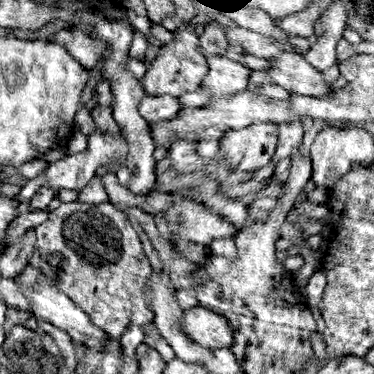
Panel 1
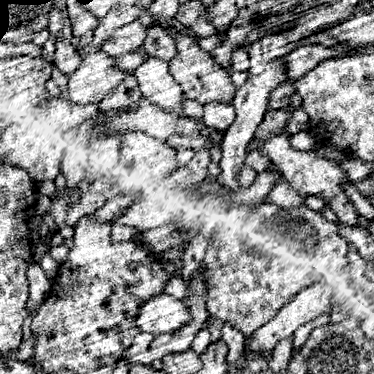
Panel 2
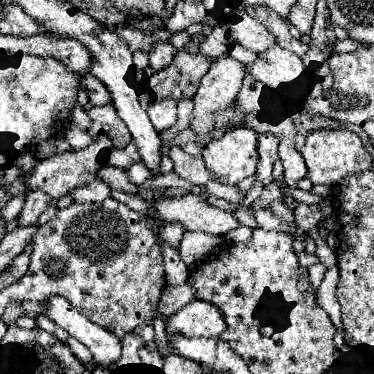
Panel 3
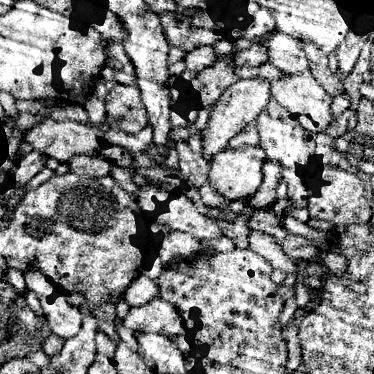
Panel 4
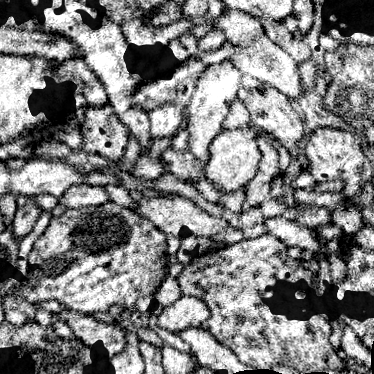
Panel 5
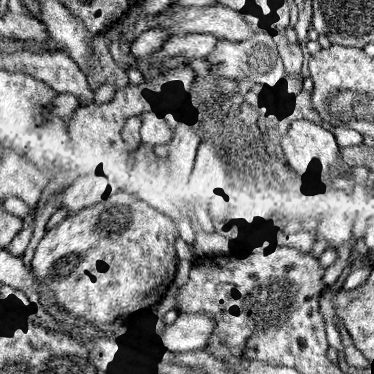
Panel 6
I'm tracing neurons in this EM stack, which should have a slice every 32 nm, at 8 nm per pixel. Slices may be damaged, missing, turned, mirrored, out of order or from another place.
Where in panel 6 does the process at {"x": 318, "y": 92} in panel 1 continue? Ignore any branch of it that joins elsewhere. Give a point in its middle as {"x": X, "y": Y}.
{"x": 260, "y": 60}

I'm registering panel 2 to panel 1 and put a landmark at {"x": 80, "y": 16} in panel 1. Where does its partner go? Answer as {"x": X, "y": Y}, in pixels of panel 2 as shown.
{"x": 302, "y": 32}

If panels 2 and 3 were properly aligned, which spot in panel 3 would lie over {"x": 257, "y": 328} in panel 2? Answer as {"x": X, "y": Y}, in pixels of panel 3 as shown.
{"x": 108, "y": 332}

